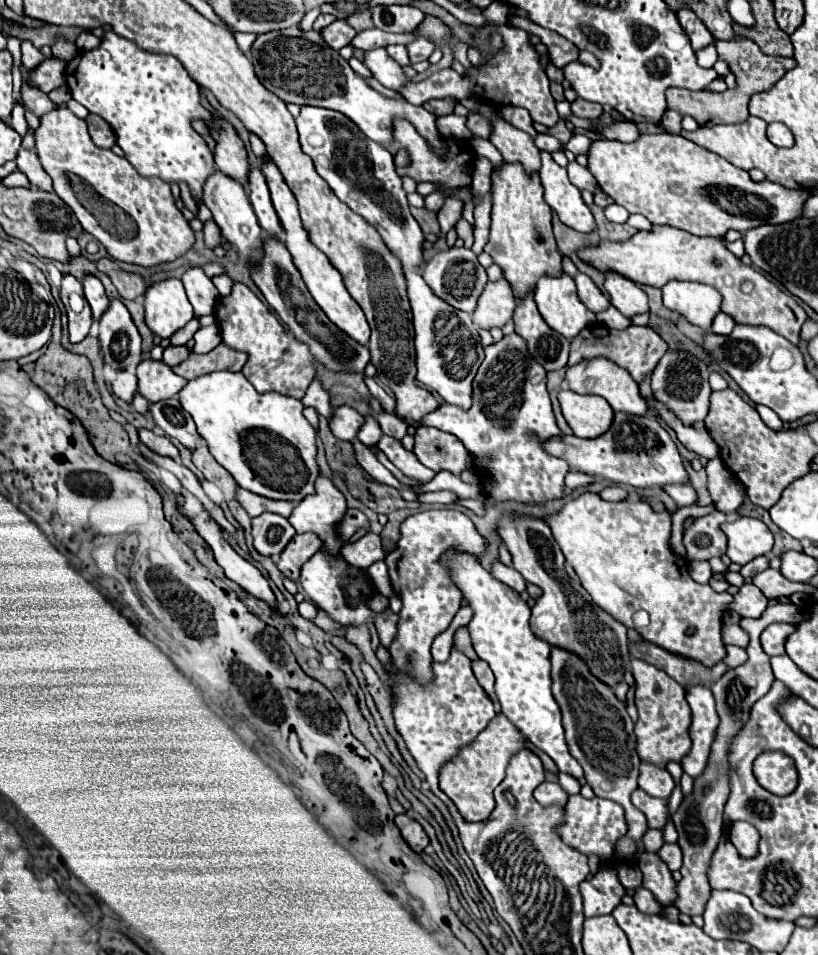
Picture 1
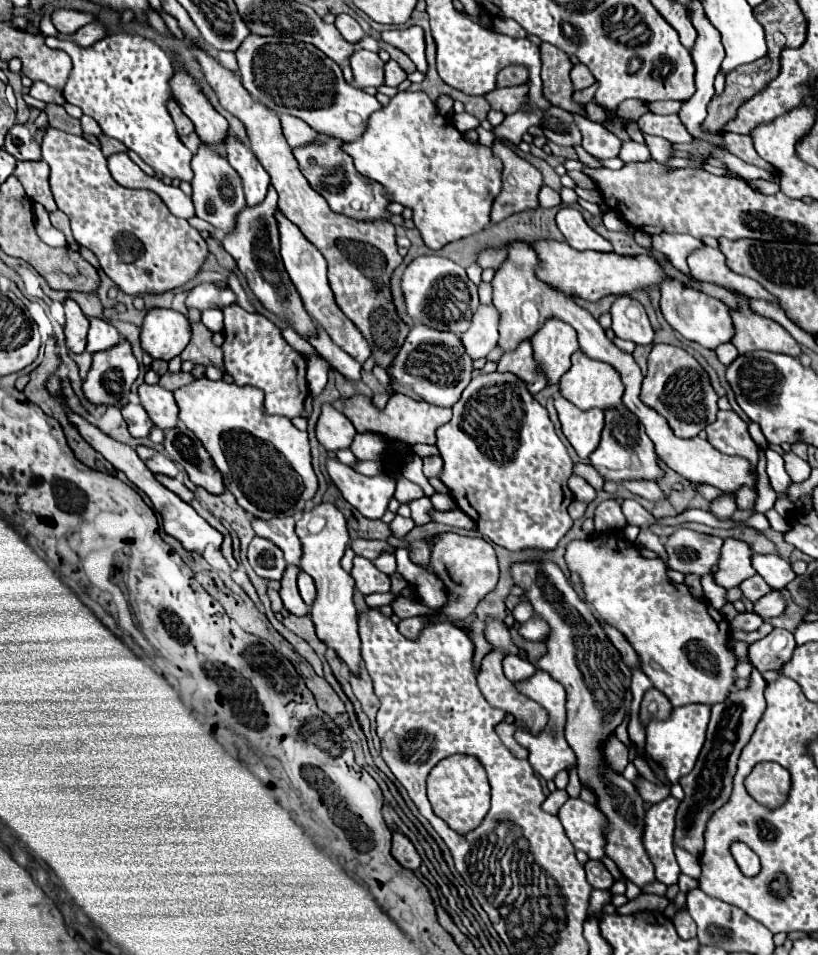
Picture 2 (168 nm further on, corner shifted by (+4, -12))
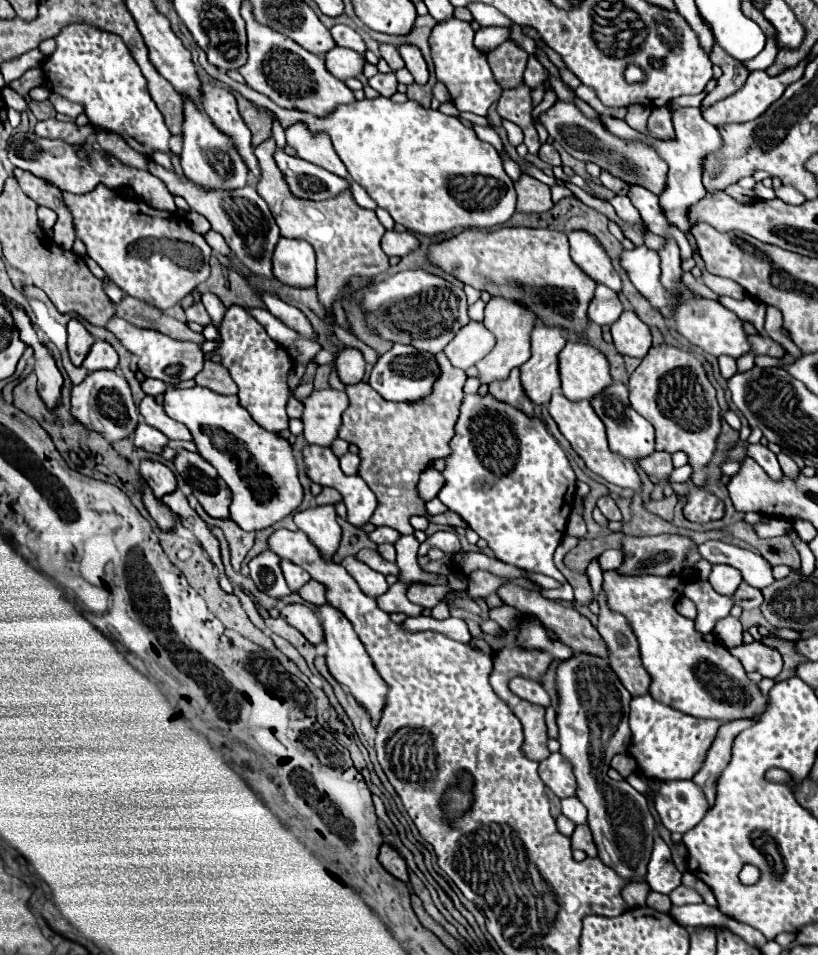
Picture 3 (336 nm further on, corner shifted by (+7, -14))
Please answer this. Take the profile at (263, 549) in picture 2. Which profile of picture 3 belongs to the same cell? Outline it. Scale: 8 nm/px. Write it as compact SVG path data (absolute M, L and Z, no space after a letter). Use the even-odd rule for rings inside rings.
M264 551L250 561L250 577L254 585L272 599L282 599L292 593L280 571L280 557L274 551Z

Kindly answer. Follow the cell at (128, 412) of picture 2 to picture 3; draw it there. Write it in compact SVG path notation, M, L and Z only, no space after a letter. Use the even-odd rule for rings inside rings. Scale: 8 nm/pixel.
M140 423L136 433L134 433L134 445L144 449L144 451L150 451L150 453L156 453L160 455L162 449L168 445L168 439L164 433L156 431L154 427L146 425L146 423Z

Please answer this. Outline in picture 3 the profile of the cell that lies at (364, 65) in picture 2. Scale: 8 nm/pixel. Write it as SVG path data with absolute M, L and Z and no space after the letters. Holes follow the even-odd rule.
M334 47L332 51L326 53L326 69L342 81L348 77L358 77L364 69L364 63L366 61L352 49Z

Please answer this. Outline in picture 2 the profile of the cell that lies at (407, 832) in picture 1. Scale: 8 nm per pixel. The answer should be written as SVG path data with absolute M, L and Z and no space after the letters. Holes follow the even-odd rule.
M399 831L393 833L393 849L391 849L393 857L405 867L405 869L411 869L411 871L417 871L419 865L421 865L421 857L417 853L417 849L413 847L413 843Z

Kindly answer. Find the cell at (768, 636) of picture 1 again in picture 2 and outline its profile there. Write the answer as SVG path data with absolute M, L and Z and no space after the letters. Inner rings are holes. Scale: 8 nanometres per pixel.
M773 629L767 637L749 645L749 661L761 673L769 669L779 671L787 663L787 659L791 659L795 647L797 643L791 631Z

